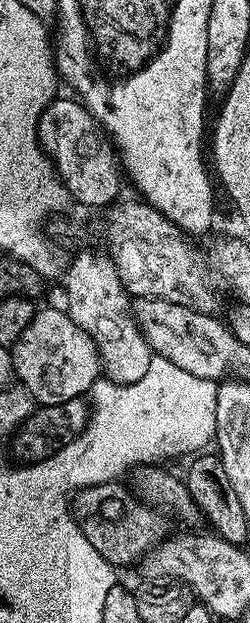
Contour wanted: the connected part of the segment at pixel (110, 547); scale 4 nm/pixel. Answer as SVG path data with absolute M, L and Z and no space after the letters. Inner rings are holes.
M120 482L91 484L80 489L70 505L76 524L90 546L94 546L94 550L98 550L98 554L102 554L102 558L117 569L143 560L146 553L157 548L170 535L169 517L129 488L123 488Z

